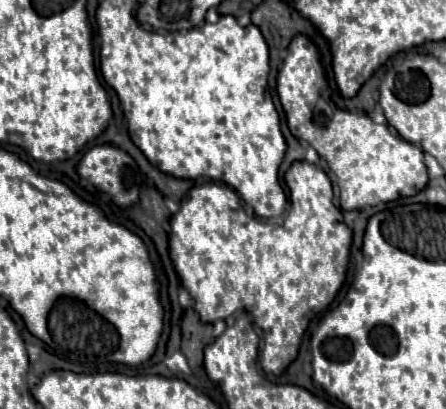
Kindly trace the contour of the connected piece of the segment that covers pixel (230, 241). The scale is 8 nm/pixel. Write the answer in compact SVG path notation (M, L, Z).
M297 161L285 177L291 191L291 207L283 223L259 221L241 209L237 193L227 185L195 185L181 199L181 209L169 225L169 259L181 279L181 285L195 301L201 323L225 321L237 311L251 311L255 325L263 333L261 369L281 375L297 357L297 349L311 319L331 305L345 279L345 265L351 247L351 229L343 223L339 207L333 205L331 181L323 169Z

